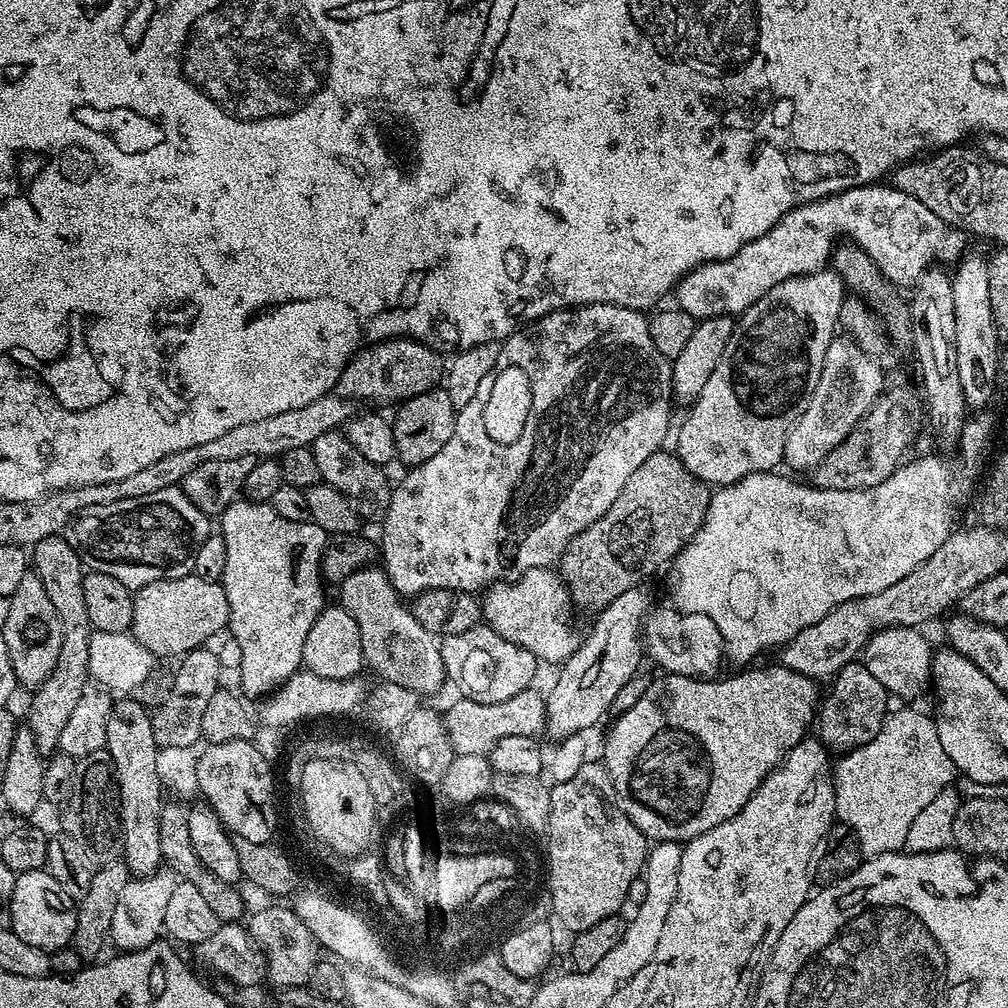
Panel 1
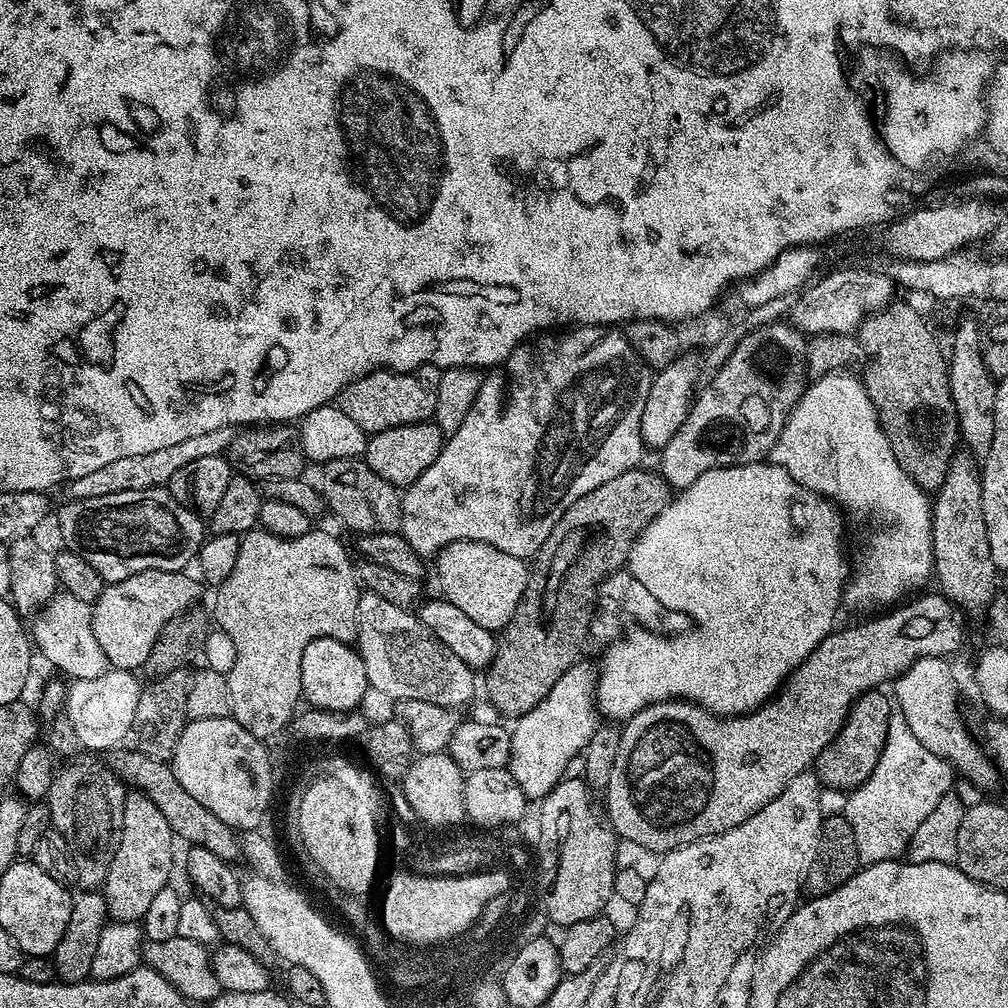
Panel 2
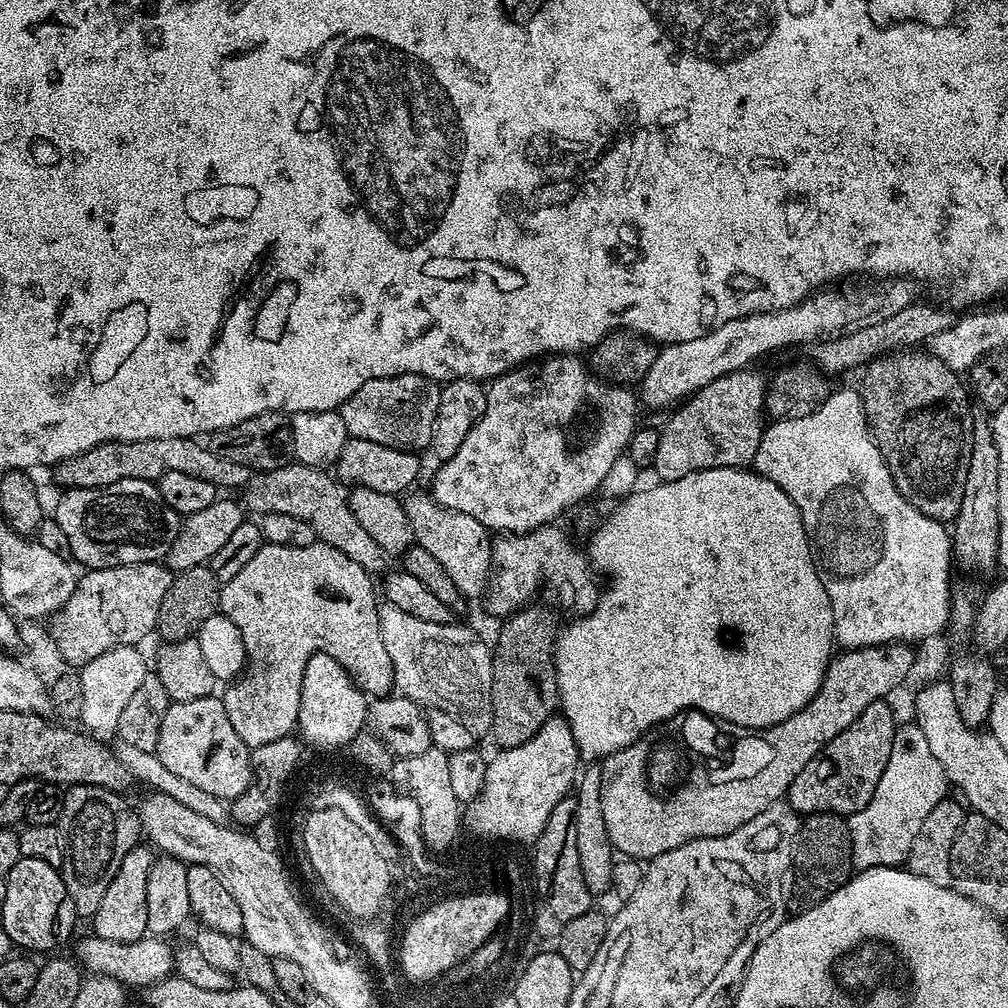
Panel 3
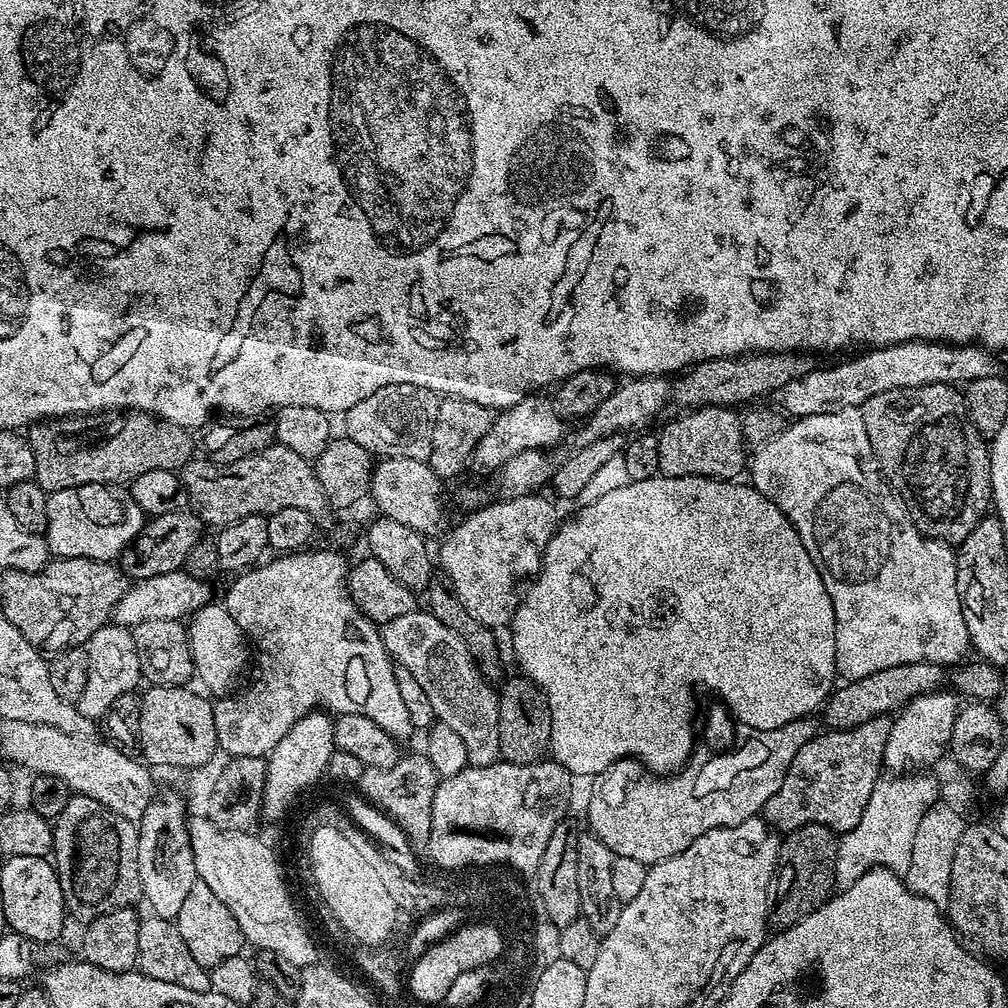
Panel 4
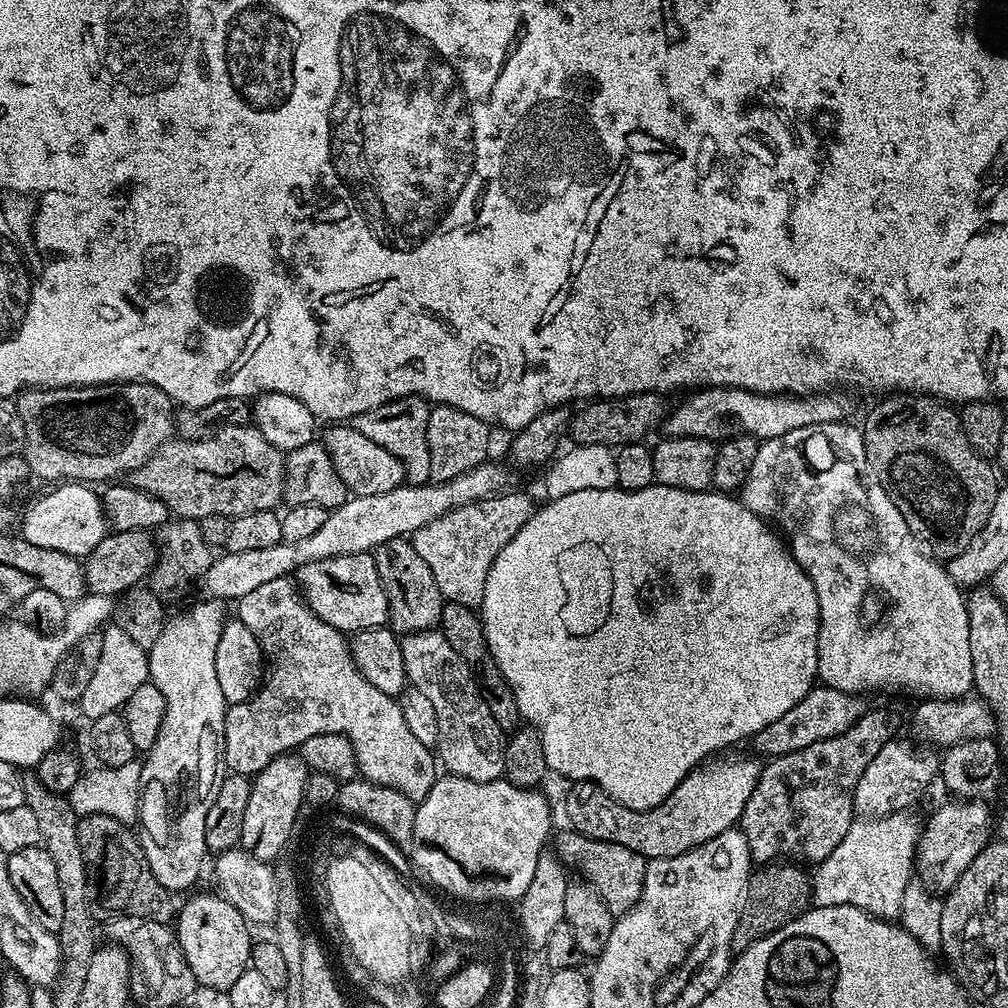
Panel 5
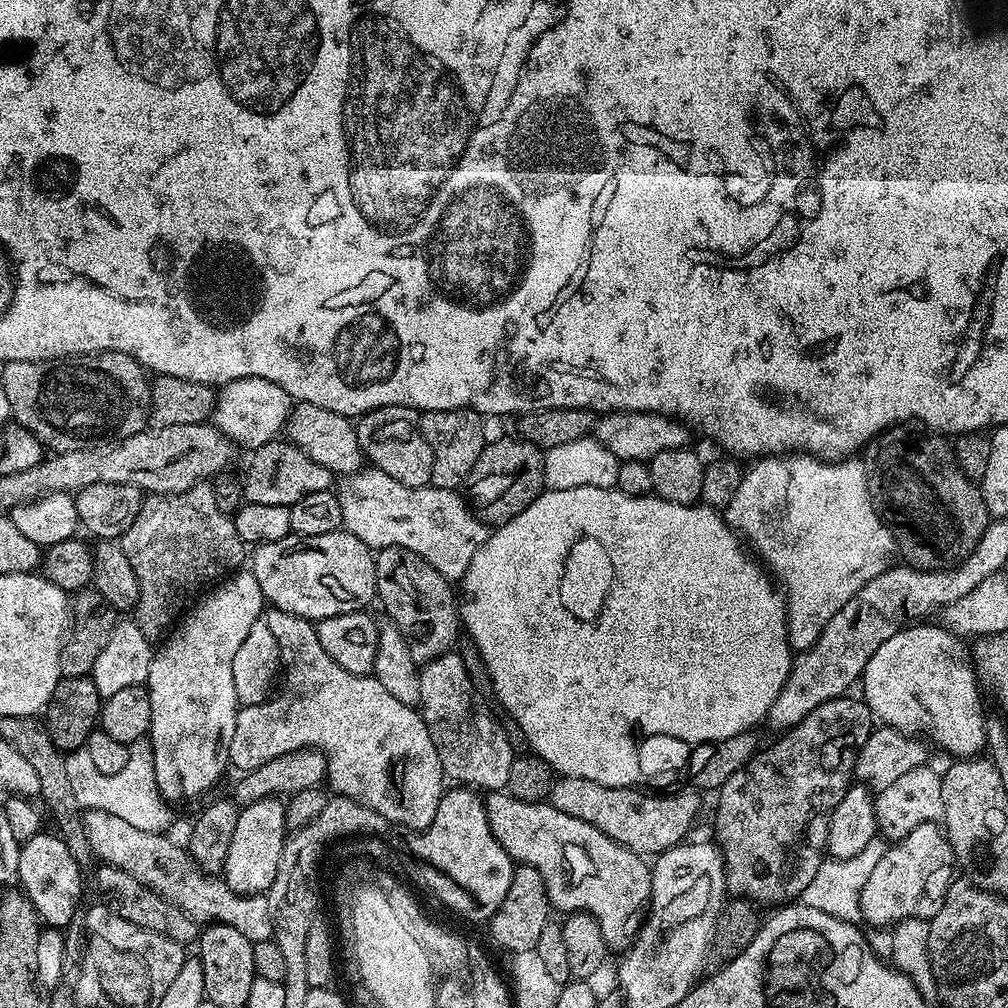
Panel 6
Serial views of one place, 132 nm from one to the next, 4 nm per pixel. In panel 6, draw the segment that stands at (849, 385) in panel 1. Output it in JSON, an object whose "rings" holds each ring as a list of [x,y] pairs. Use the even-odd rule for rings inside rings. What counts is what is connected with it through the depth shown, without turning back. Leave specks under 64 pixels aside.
{"rings":[[[793,452],[791,454],[769,454],[757,459],[756,464],[751,469],[745,471],[742,482],[738,482],[738,490],[734,490],[734,498],[730,498],[727,508],[723,509],[722,515],[728,524],[741,537],[748,536],[747,543],[752,543],[751,551],[762,561],[765,569],[770,570],[771,575],[782,585],[783,595],[786,597],[786,607],[788,610],[788,641],[792,643],[793,649],[797,653],[804,652],[812,648],[818,642],[819,635],[823,628],[843,604],[851,600],[854,590],[866,585],[868,580],[876,575],[882,574],[894,564],[894,557],[897,555],[896,539],[892,537],[892,532],[888,525],[880,518],[876,510],[876,503],[872,500],[872,495],[868,489],[868,479],[864,473],[864,462],[860,458],[821,458],[816,454],[806,452]],[[924,622],[902,627],[899,632],[886,639],[886,642],[882,642],[878,650],[874,650],[873,656],[866,662],[862,675],[862,685],[864,684],[862,699],[881,725],[896,728],[900,732],[919,734],[933,745],[936,743],[938,747],[945,748],[952,758],[979,757],[986,748],[984,738],[986,713],[984,704],[980,701],[982,688],[978,683],[976,669],[967,659],[963,660],[963,656],[966,656],[965,641],[939,623],[936,623],[937,625],[920,623]]]}

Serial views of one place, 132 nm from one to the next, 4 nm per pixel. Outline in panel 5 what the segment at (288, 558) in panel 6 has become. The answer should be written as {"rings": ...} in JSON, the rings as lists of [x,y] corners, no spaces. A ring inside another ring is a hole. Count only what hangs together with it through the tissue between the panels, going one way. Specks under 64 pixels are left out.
{"rings":[[[372,552],[306,562],[296,569],[294,580],[310,610],[314,610],[322,622],[334,626],[339,632],[355,634],[367,628],[382,628],[389,623],[386,590]]]}

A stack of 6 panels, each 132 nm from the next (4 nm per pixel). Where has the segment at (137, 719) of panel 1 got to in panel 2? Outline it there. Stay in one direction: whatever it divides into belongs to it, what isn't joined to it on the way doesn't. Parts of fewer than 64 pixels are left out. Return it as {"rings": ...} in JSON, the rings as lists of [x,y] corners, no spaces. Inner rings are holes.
{"rings":[[[129,791],[125,798],[125,813],[117,852],[110,862],[109,872],[102,885],[108,915],[113,921],[143,921],[158,890],[169,887],[171,880],[168,879],[172,876],[172,843],[174,837],[170,822],[166,822],[166,814],[162,814],[162,810],[158,810],[158,806],[154,806],[154,802],[146,798],[146,794]]]}

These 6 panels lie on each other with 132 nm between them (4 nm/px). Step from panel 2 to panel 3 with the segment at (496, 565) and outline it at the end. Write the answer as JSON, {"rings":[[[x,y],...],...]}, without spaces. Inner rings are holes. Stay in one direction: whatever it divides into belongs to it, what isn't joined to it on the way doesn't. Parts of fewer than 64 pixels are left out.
{"rings":[[[427,491],[415,492],[407,497],[409,500],[403,501],[406,518],[410,518],[415,543],[427,550],[437,562],[442,562],[446,574],[450,574],[454,586],[458,586],[458,590],[465,598],[483,597],[487,593],[494,571],[493,541],[488,540],[489,529],[484,528],[482,522],[478,522],[478,518],[470,518],[470,514],[442,507]]]}

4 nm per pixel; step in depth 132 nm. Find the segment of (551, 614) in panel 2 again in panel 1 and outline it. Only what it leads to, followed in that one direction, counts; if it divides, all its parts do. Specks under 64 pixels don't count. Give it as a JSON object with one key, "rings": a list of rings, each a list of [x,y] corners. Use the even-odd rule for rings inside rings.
{"rings":[[[668,450],[650,454],[634,474],[622,486],[618,498],[610,502],[610,510],[598,518],[598,522],[590,522],[586,530],[582,530],[566,547],[558,561],[558,571],[572,596],[573,605],[589,608],[592,614],[601,612],[618,594],[626,594],[626,590],[643,585],[647,576],[652,576],[664,563],[675,561],[676,555],[684,545],[692,539],[692,535],[704,524],[706,510],[710,499],[709,485],[703,484],[680,461],[680,457]]]}

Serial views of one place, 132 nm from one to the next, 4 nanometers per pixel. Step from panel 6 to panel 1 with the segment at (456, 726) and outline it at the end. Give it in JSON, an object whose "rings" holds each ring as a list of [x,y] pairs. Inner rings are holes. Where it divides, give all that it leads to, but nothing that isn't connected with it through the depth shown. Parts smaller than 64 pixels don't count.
{"rings":[[[383,567],[359,568],[339,581],[339,603],[358,622],[362,634],[364,663],[377,672],[381,681],[397,683],[426,698],[446,684],[444,663],[437,637],[414,618],[411,607],[394,590]]]}

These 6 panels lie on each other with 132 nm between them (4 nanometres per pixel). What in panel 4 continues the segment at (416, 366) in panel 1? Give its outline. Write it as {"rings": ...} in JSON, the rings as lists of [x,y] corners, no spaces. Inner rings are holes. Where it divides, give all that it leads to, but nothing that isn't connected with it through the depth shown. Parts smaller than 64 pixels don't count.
{"rings":[[[382,386],[382,390],[374,390],[374,394],[362,398],[362,402],[342,413],[342,432],[376,458],[393,456],[428,460],[434,446],[434,422],[438,418],[440,402],[441,397],[437,393],[422,386]]]}

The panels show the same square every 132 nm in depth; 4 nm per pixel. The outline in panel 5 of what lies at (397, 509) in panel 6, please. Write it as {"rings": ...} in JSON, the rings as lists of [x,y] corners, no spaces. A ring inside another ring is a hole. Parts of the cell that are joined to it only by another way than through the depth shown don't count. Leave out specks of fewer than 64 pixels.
{"rings":[[[512,491],[450,510],[412,533],[414,550],[418,550],[422,562],[430,566],[430,574],[434,574],[434,582],[438,582],[445,601],[479,609],[486,590],[486,574],[490,574],[494,558],[498,558],[502,546],[522,530],[534,511],[534,503],[526,493]]]}

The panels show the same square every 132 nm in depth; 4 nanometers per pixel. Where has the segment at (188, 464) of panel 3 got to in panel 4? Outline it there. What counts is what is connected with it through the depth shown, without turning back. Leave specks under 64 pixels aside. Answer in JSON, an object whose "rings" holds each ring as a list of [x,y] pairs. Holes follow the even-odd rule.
{"rings":[[[113,410],[85,414],[72,418],[56,418],[51,422],[41,423],[27,433],[26,439],[31,444],[34,454],[34,481],[49,494],[58,490],[66,490],[74,486],[87,484],[110,484],[124,486],[137,480],[142,474],[150,474],[150,470],[170,470],[176,472],[193,459],[192,440],[189,429],[179,428],[169,420],[161,420],[148,412],[135,410]]]}

